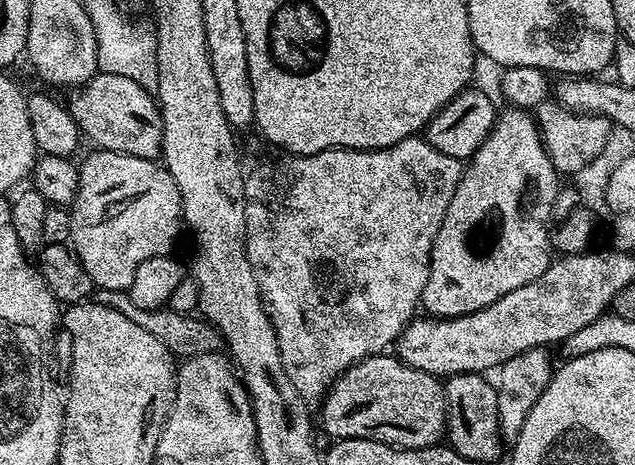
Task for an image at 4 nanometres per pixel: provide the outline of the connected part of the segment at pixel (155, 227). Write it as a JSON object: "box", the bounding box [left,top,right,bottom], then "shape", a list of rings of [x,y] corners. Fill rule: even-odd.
{"box":[68,150,183,291],"shape":[[[93,150],[93,153],[91,153],[85,161],[80,161],[77,173],[79,174],[79,190],[77,191],[77,196],[73,200],[73,203],[71,205],[71,211],[69,213],[68,243],[71,245],[73,253],[76,254],[76,256],[79,258],[79,262],[83,266],[83,270],[87,270],[87,274],[91,278],[91,282],[93,283],[94,289],[126,291],[132,286],[132,280],[136,276],[136,268],[139,266],[141,262],[146,262],[147,258],[159,258],[160,256],[170,255],[170,253],[174,251],[174,249],[172,249],[173,240],[179,239],[181,236],[181,232],[183,236],[183,217],[181,215],[181,195],[179,194],[179,190],[177,189],[177,187],[175,186],[175,182],[171,178],[171,174],[160,163],[151,160],[144,160],[143,158],[139,158],[138,156],[128,156],[127,154],[123,154],[122,152],[106,152],[104,150]]]}

